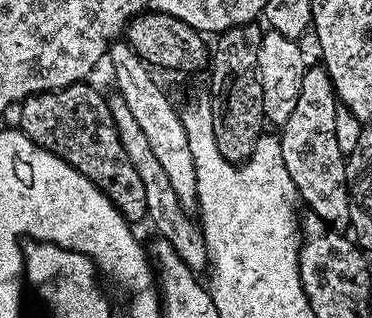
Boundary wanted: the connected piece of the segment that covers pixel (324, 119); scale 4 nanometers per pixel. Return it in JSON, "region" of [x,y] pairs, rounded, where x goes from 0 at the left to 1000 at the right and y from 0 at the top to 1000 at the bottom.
{"region":[[[863,204],[828,208],[815,233],[809,305],[747,428],[766,531],[788,569],[804,623],[828,638],[833,673],[863,682],[879,711],[930,730],[944,714],[944,607],[933,582],[933,503],[906,450],[906,308],[884,230]]]}

